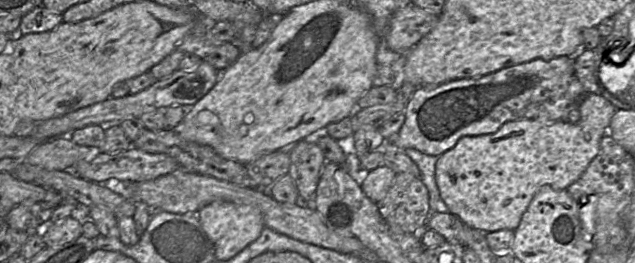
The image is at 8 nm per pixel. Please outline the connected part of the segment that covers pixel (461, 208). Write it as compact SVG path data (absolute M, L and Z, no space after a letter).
M586 93L579 105L578 110L580 112L580 119L576 123L567 123L549 118L522 119L506 122L495 133L492 134L465 136L460 138L456 145L440 155L436 162L435 179L439 189L440 197L445 204L445 209L452 215L459 218L465 225L473 229L481 230L486 233L495 232L502 229L514 231L518 227L522 215L540 188L543 186L550 186L554 190L564 190L581 177L590 162L598 154L600 141L607 130L609 133L609 124L611 118L618 109L600 93Z

